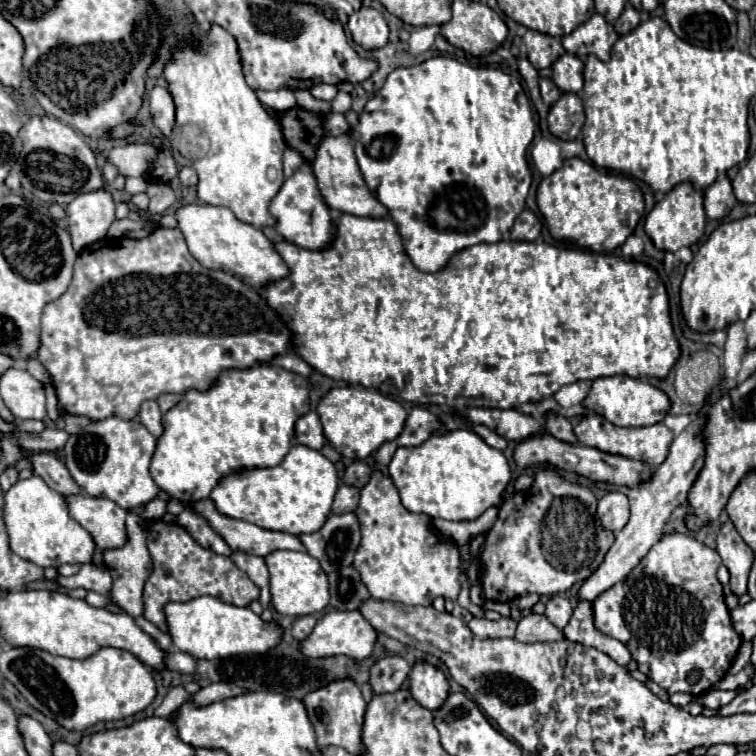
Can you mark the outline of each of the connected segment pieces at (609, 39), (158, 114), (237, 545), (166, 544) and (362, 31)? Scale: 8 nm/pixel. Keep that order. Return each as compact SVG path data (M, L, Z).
M594 13L588 21L576 27L572 33L562 38L562 45L568 53L576 53L578 57L596 55L602 61L608 61L610 49L618 33L614 31L612 23L608 23L600 13Z
M154 87L150 93L150 113L156 127L162 131L164 137L170 137L174 121L176 121L176 105L166 87Z
M210 499L198 501L194 505L194 509L200 515L208 517L210 525L224 537L224 541L228 541L232 551L242 551L242 553L260 555L260 557L266 557L278 549L306 551L302 541L296 535L280 533L280 531L268 531L268 529L262 529L258 525L252 525L252 523L228 519L214 509Z
M154 519L148 523L148 549L152 553L152 575L148 577L146 581L146 587L144 587L144 617L158 625L162 631L164 629L164 613L160 613L160 609L164 607L164 601L190 601L194 597L200 597L200 595L212 595L212 597L218 597L220 601L224 603L232 603L232 605L238 605L238 607L248 607L252 601L256 601L260 597L260 589L256 583L250 581L250 577L240 571L234 561L230 557L224 557L224 555L218 555L210 549L204 549L200 547L192 537L190 533L180 527L178 523L166 523L162 519Z
M362 5L358 11L354 11L348 19L348 29L352 39L364 49L384 47L388 43L388 23L374 7Z

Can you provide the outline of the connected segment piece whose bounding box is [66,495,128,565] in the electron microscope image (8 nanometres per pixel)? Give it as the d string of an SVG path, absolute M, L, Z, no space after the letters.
M72 495L66 499L70 517L76 519L96 541L94 563L102 565L102 553L108 549L120 549L128 541L126 533L126 509L108 499L94 499L88 495Z

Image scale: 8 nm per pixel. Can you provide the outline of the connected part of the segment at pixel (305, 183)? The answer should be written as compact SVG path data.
M304 163L292 177L288 177L278 191L278 195L270 203L270 213L276 217L276 231L288 241L298 247L310 251L322 251L332 245L336 237L336 223L332 219L330 207L324 203L316 177L308 163Z

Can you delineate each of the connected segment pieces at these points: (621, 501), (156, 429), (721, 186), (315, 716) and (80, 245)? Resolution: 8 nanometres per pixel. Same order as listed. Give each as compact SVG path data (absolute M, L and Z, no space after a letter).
M610 491L600 499L598 515L602 519L602 525L612 531L620 531L628 519L630 519L630 503L624 493Z
M146 401L140 409L140 423L154 435L160 437L164 433L164 425L162 425L162 411L158 407L156 401Z
M720 175L706 191L704 191L704 209L710 219L726 217L736 205L736 195L732 189L732 181L728 175Z
M334 681L332 685L326 685L324 689L318 689L316 693L308 693L308 697L302 699L310 721L318 735L320 747L342 747L352 755L364 755L364 743L362 743L362 727L364 727L364 713L366 713L366 701L354 681Z
M108 191L82 193L68 207L68 223L74 249L80 251L106 237L108 227L114 221L114 199Z

